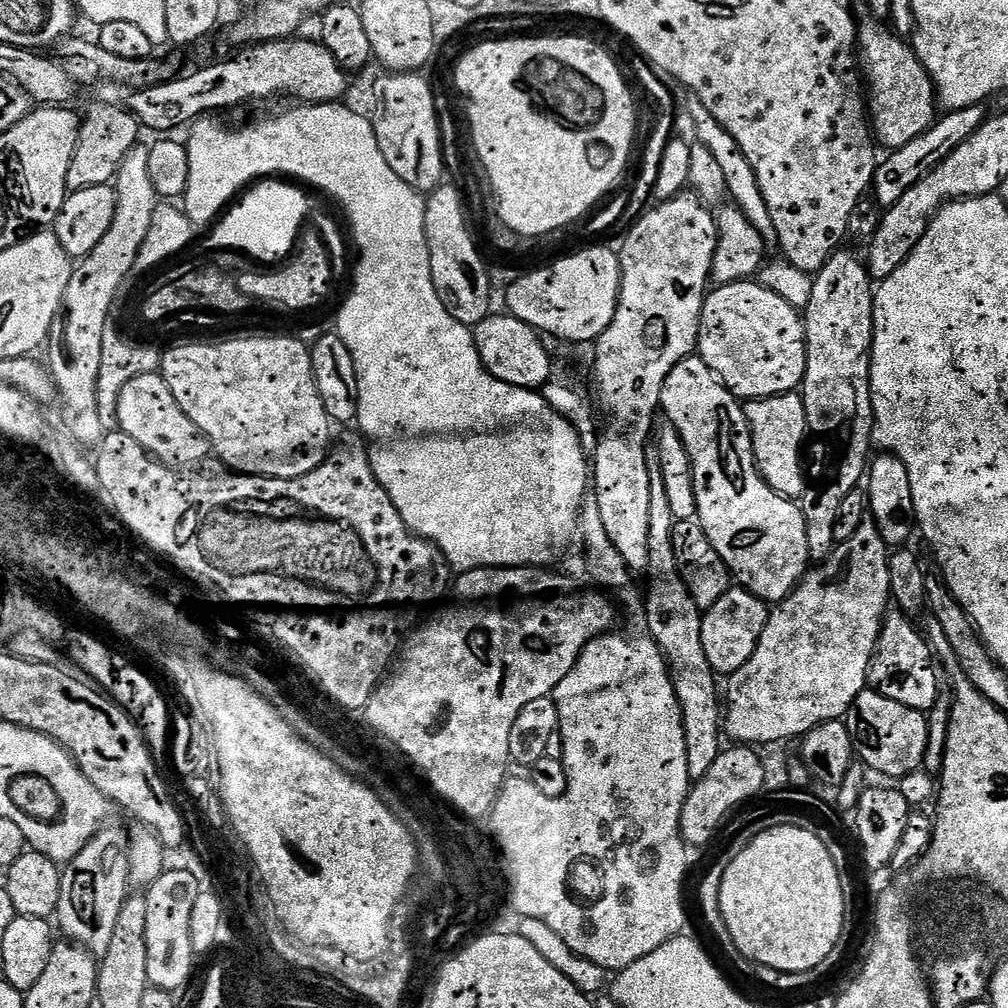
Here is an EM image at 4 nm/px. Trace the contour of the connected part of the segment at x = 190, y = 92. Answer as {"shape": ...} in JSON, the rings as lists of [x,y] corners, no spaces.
{"shape":[[[289,38],[287,40],[271,40],[265,44],[254,44],[245,47],[233,60],[224,60],[221,64],[208,64],[189,76],[177,75],[176,79],[168,80],[158,86],[137,88],[126,101],[126,107],[136,117],[145,129],[156,134],[172,134],[175,128],[191,125],[193,122],[207,117],[209,114],[220,114],[223,108],[236,108],[239,104],[248,104],[251,100],[268,100],[271,96],[284,96],[289,92],[297,96],[297,101],[308,104],[330,104],[343,101],[348,92],[349,73],[339,65],[334,55],[324,45],[315,40],[300,40]]]}

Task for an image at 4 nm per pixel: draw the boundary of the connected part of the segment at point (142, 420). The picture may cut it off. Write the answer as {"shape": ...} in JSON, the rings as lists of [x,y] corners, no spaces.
{"shape":[[[159,372],[142,374],[142,378],[134,378],[126,382],[121,397],[118,398],[119,431],[130,434],[138,446],[142,446],[151,456],[169,468],[188,470],[193,466],[200,466],[207,456],[210,456],[208,440],[186,418],[186,410],[178,406],[170,386],[166,386],[163,376]]]}

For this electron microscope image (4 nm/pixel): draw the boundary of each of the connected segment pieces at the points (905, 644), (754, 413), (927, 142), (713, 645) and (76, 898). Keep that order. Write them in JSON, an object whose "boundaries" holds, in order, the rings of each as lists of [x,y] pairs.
{"boundaries":[[[[899,610],[885,615],[884,624],[880,627],[880,640],[876,643],[876,653],[868,671],[868,688],[882,694],[882,698],[890,698],[890,702],[902,702],[902,706],[910,706],[910,710],[928,714],[942,693],[941,673],[927,635],[915,622],[911,615]]],[[[794,391],[765,400],[749,400],[744,404],[744,413],[752,431],[756,467],[765,482],[786,499],[799,501],[810,488],[804,477],[804,439],[809,439],[810,433],[803,395]]],[[[966,104],[963,108],[948,110],[939,117],[936,124],[916,139],[912,139],[906,146],[895,149],[888,160],[884,159],[877,165],[873,176],[872,191],[877,202],[883,209],[892,208],[903,194],[910,190],[936,168],[946,157],[958,148],[964,141],[968,141],[982,125],[990,119],[984,104]]],[[[739,586],[729,587],[728,593],[704,612],[702,622],[702,646],[706,649],[706,658],[710,658],[710,666],[721,677],[730,678],[758,650],[758,642],[762,638],[762,630],[766,630],[766,622],[770,615],[770,608],[748,591]]],[[[101,827],[94,839],[73,860],[67,861],[60,873],[60,893],[54,913],[58,928],[60,923],[61,930],[68,935],[65,937],[97,958],[103,958],[106,950],[110,950],[110,938],[114,938],[114,926],[118,926],[118,914],[122,914],[122,906],[130,895],[130,840],[118,829],[108,827]]]]}

